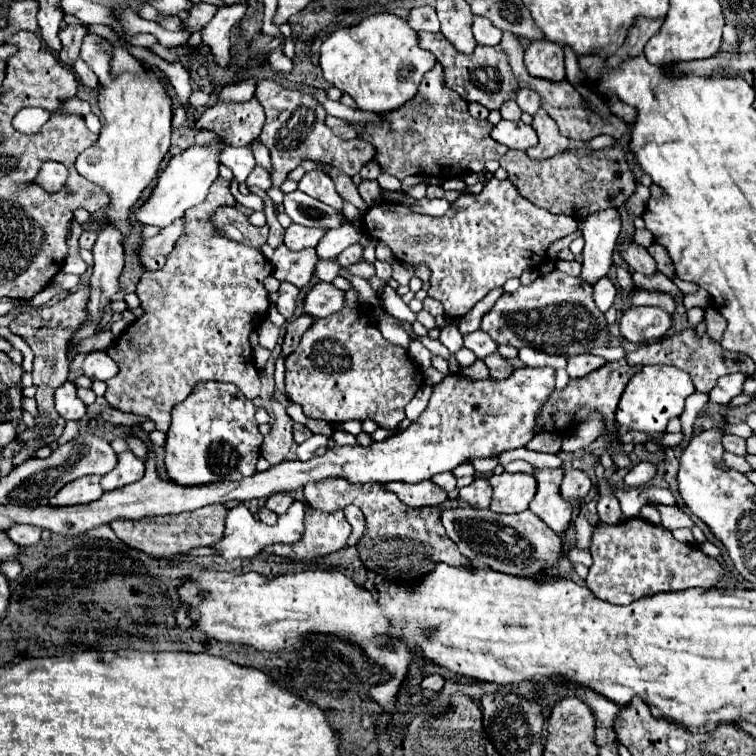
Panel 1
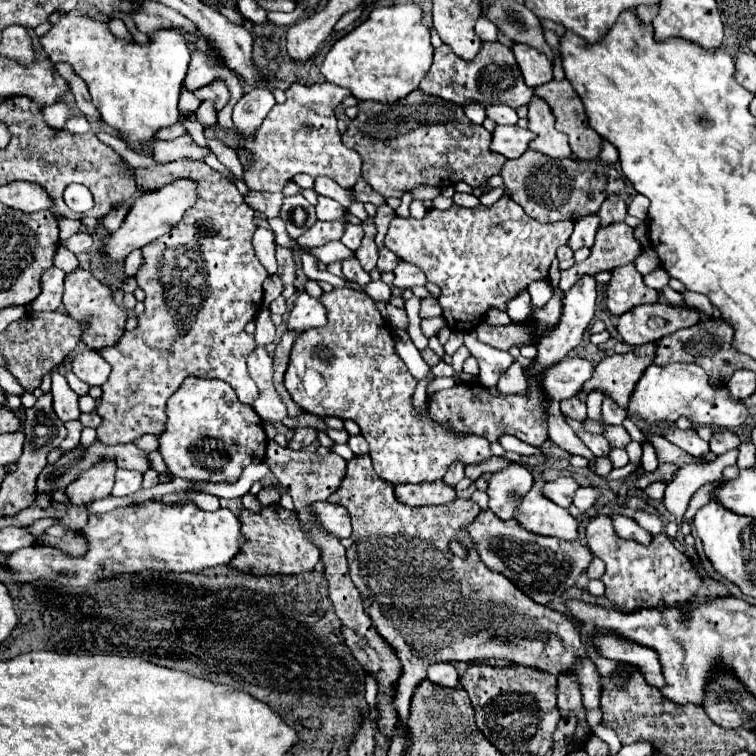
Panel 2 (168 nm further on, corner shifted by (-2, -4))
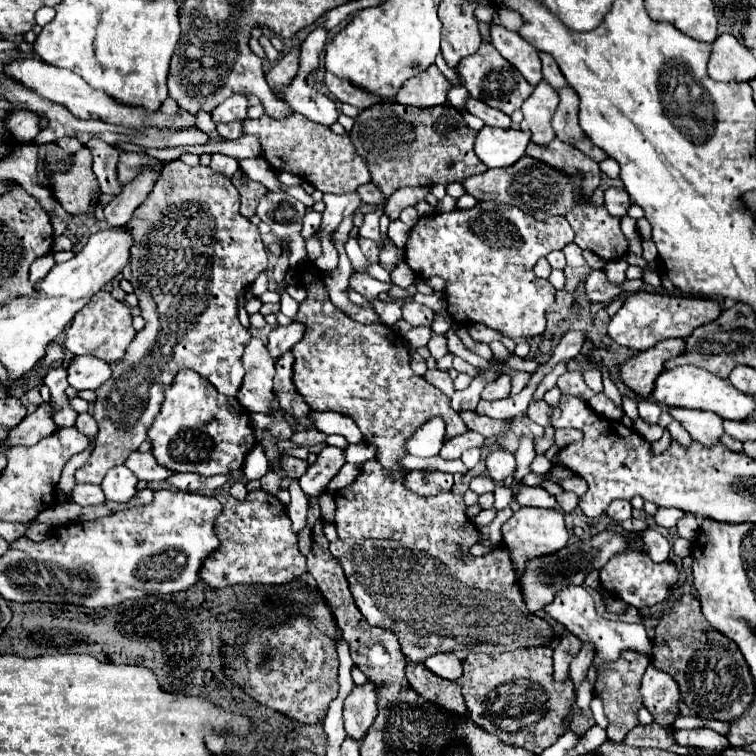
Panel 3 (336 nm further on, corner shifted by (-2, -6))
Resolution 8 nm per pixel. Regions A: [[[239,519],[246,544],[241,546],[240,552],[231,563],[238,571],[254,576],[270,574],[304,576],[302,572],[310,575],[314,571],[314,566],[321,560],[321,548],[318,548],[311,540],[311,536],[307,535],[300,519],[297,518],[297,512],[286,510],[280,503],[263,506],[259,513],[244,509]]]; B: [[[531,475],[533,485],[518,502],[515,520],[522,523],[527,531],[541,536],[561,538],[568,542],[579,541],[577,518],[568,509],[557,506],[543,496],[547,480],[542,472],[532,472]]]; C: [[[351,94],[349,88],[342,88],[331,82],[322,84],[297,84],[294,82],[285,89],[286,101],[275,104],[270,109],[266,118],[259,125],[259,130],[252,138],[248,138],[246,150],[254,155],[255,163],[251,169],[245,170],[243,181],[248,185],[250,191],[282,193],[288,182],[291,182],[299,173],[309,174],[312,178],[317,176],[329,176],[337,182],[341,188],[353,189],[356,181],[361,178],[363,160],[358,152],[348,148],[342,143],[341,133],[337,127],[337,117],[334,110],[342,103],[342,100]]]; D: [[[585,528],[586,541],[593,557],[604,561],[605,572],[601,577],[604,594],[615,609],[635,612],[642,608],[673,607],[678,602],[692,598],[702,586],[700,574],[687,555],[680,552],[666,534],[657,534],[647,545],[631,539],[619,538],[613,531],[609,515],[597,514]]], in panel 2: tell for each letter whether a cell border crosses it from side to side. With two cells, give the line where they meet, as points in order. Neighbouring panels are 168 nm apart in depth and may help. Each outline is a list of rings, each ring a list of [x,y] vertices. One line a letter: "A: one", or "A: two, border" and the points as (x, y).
A: one
B: one
C: one
D: one

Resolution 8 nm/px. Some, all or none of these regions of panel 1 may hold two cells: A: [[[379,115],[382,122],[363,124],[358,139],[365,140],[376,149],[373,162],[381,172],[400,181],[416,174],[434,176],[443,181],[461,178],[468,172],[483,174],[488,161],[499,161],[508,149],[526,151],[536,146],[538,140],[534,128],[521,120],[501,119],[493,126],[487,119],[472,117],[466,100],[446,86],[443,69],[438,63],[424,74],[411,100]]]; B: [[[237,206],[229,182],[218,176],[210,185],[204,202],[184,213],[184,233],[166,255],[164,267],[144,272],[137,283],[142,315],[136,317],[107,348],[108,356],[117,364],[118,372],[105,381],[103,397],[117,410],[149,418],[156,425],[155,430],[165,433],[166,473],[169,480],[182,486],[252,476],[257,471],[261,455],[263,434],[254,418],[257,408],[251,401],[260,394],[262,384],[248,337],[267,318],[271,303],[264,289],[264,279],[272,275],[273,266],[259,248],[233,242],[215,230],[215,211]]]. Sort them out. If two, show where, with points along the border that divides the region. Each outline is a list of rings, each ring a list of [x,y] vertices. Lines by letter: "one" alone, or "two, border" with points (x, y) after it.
A: two, border (493, 126), (490, 130), (490, 135), (497, 142), (508, 148)
B: two, border (251, 400), (233, 383), (214, 379), (202, 380), (170, 410), (169, 426), (164, 432)

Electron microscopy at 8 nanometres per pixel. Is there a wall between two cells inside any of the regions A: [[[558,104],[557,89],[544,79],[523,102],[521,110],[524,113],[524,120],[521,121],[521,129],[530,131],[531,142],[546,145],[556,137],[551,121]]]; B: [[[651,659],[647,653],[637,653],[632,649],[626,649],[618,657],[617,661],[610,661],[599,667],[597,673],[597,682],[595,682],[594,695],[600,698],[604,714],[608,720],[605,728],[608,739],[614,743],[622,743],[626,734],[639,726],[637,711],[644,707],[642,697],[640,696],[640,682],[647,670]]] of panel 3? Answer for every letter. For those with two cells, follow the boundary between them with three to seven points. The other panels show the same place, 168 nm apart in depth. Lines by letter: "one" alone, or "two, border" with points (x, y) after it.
A: one
B: one

